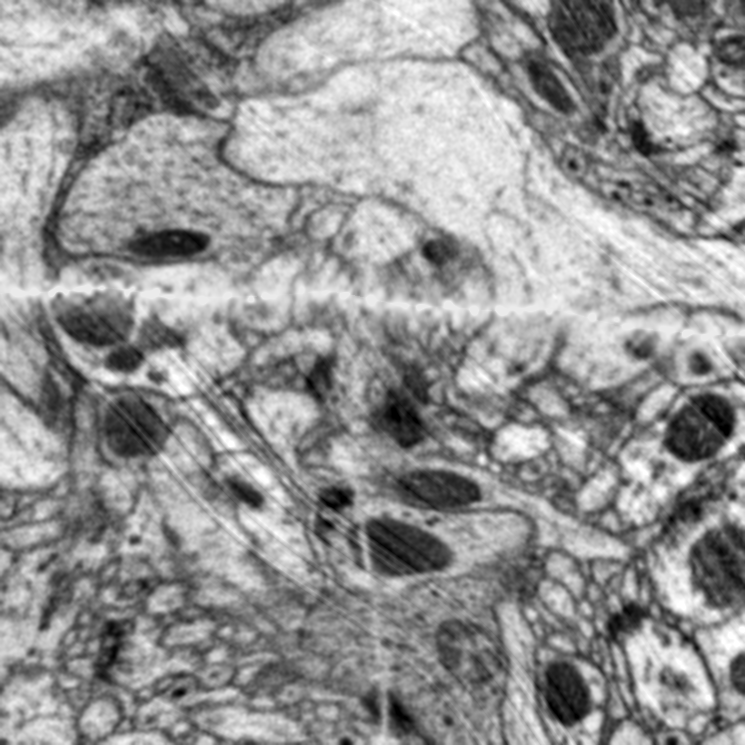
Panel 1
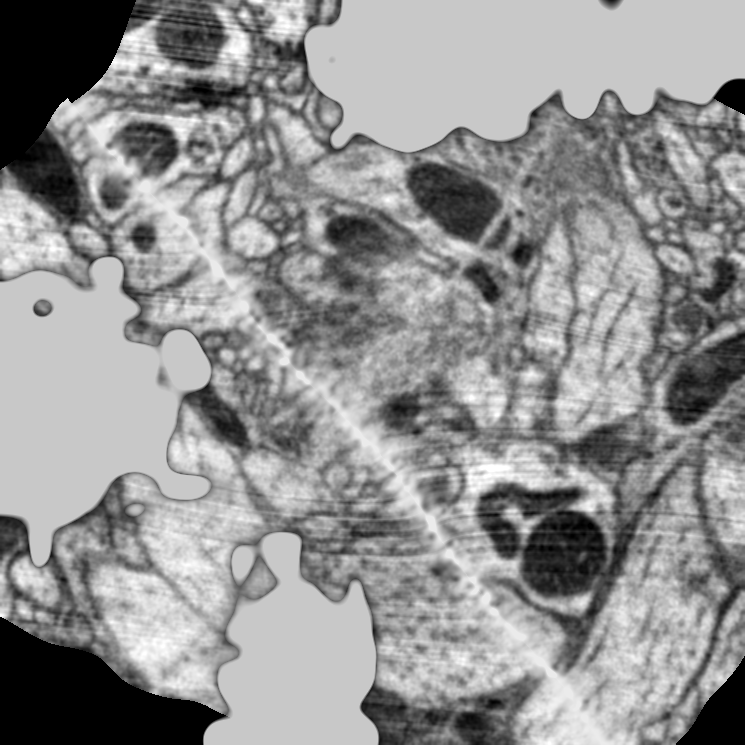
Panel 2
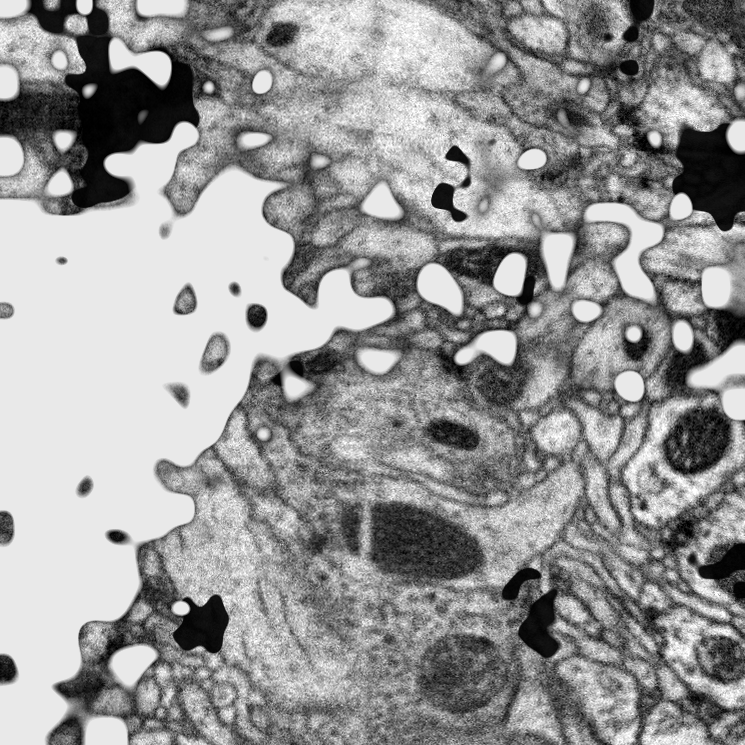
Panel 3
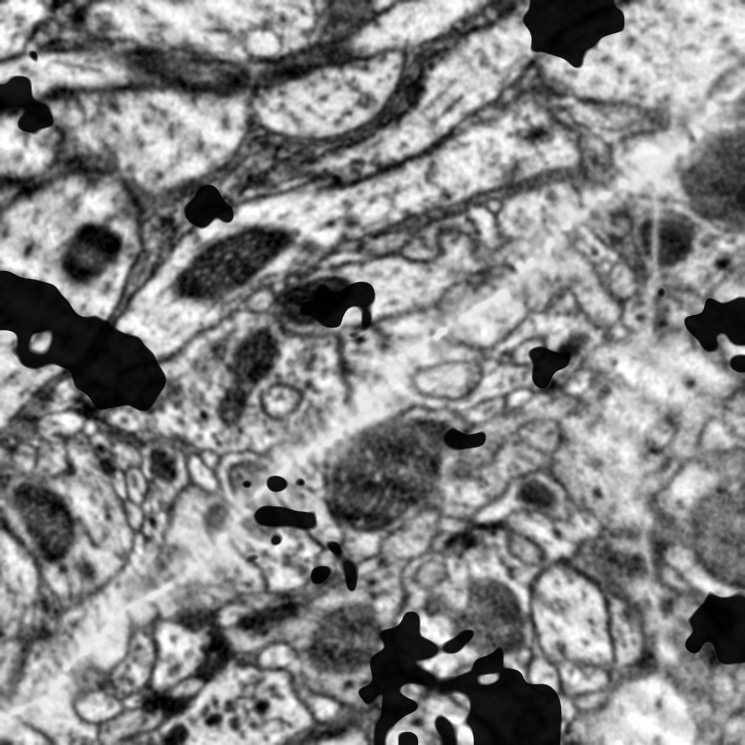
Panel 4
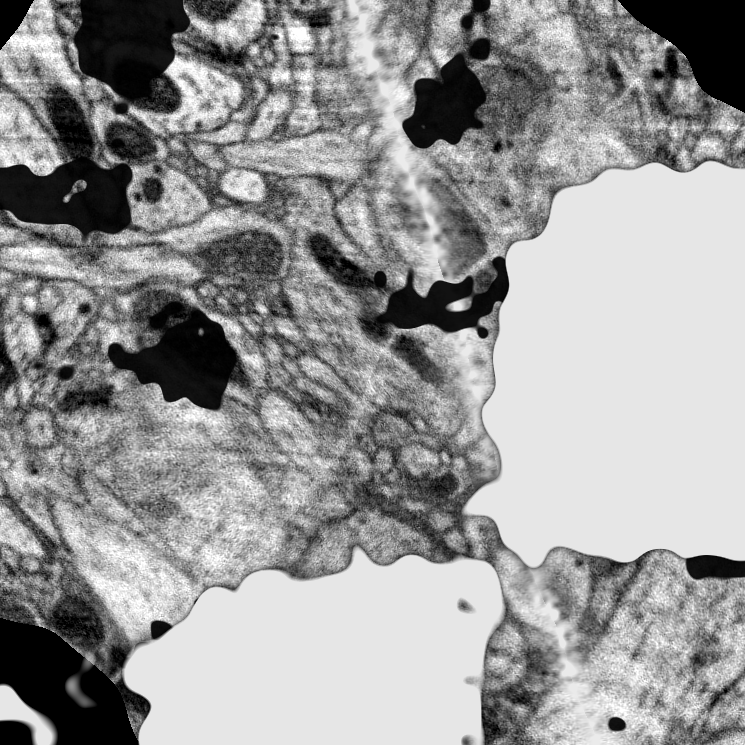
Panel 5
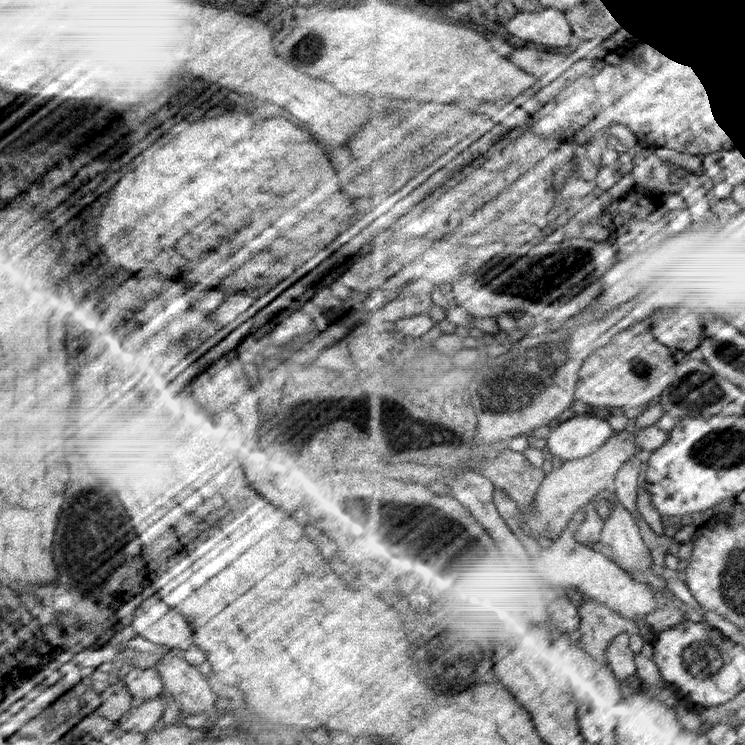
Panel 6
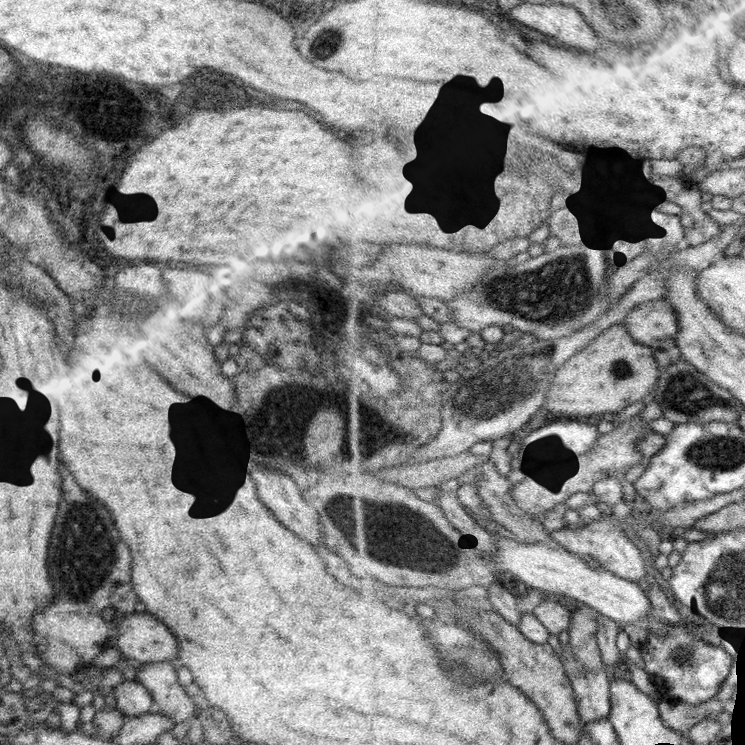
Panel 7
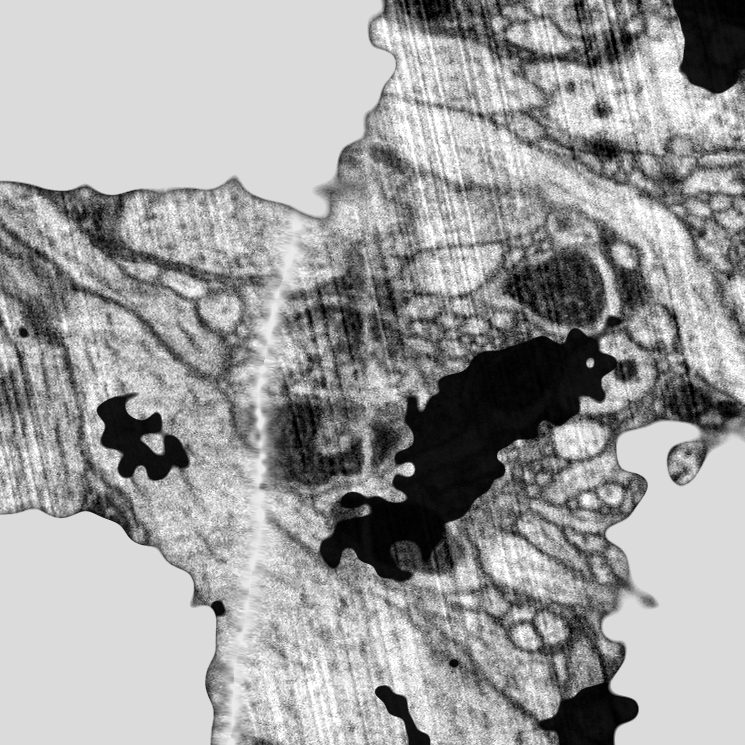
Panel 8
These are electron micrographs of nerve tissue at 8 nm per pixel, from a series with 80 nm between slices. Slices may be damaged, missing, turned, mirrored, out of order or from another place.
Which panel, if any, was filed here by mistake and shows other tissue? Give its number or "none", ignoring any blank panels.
4

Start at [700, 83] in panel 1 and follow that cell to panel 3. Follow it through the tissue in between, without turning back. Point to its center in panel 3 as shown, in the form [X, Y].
[717, 66]

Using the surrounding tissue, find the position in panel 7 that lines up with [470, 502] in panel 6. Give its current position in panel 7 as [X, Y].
[441, 505]

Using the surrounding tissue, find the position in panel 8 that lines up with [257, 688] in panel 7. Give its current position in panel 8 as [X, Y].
[268, 686]

